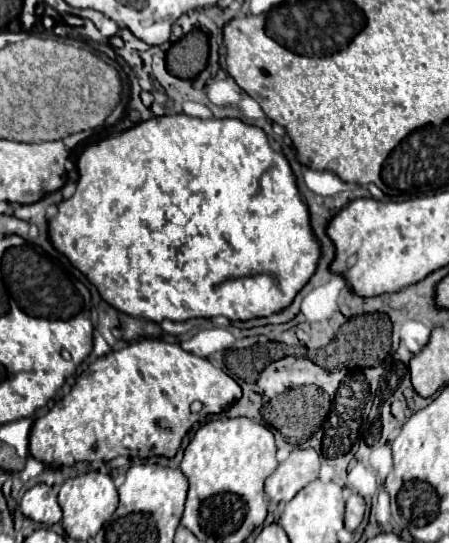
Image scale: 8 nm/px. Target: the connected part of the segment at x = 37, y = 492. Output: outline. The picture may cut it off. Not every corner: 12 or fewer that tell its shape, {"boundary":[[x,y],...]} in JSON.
{"boundary":[[45,483],[23,495],[21,511],[35,523],[61,521],[57,495]]}

